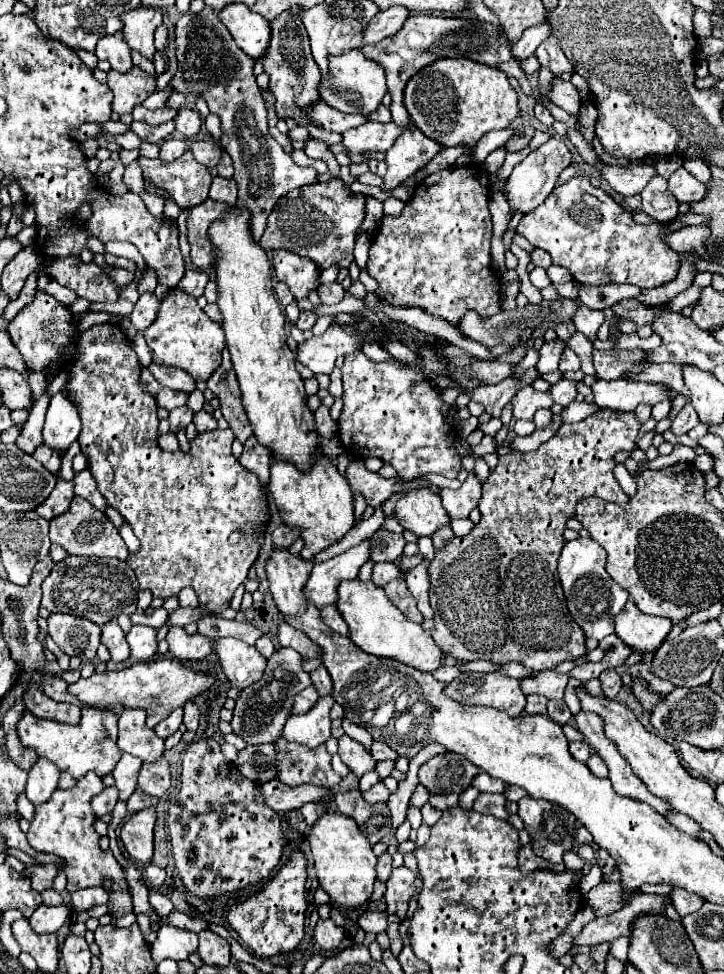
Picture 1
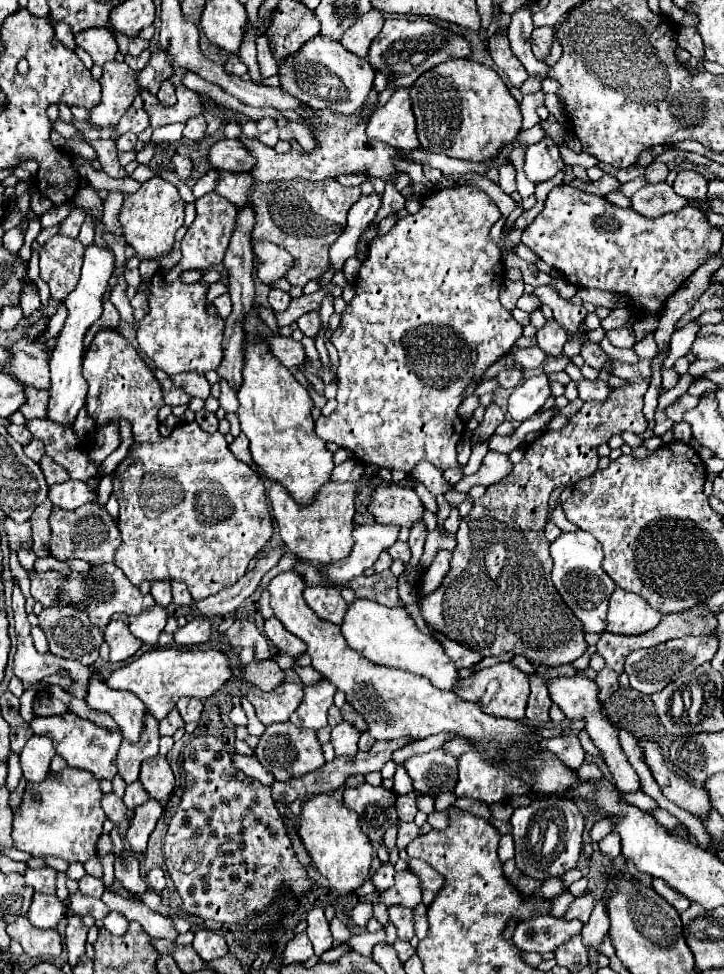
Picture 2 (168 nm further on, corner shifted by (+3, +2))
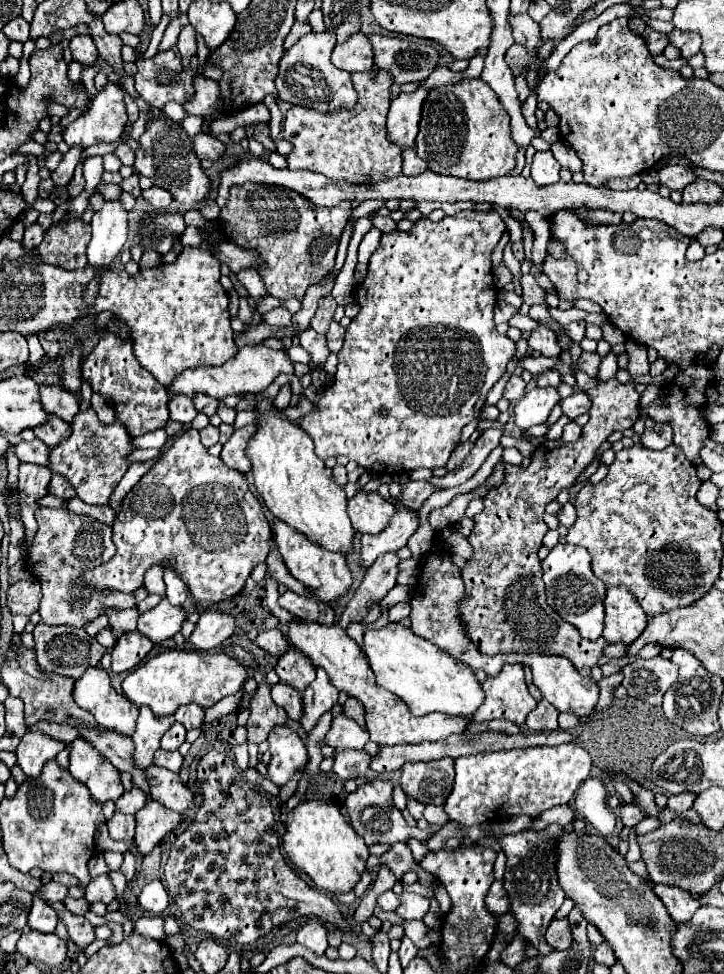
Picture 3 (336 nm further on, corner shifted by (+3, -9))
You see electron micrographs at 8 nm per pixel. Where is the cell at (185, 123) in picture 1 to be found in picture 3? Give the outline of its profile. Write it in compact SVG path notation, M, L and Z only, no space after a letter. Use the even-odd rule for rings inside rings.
M197 133L197 135L193 137L193 151L195 151L195 155L197 155L201 161L203 161L203 159L217 161L217 159L223 155L225 145L223 145L217 137L213 137L213 135L209 135L209 133Z

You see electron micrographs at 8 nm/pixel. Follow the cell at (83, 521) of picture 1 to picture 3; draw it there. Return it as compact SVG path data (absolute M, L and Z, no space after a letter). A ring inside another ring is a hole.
M37 509L35 519L39 523L37 535L29 549L27 569L41 581L43 599L39 605L41 621L47 625L75 625L84 629L85 623L95 619L103 613L103 607L135 607L135 597L119 591L103 593L89 590L81 583L81 576L87 569L95 569L109 561L115 555L115 545L111 541L111 527L87 517L87 515L73 515L71 511L61 509ZM71 591L75 595L82 591L82 600L73 604Z

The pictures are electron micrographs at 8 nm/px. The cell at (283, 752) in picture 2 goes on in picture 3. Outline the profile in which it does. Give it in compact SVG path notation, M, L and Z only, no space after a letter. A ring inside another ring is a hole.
M275 727L267 741L271 753L267 775L275 785L285 785L295 771L303 771L307 767L307 749L293 727Z

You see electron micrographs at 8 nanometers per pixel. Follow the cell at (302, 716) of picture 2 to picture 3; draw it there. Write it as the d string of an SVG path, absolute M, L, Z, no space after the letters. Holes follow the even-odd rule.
M317 669L317 679L305 689L303 693L303 715L297 721L303 731L311 731L323 713L331 711L331 707L337 703L339 691L329 683L329 677L325 671Z

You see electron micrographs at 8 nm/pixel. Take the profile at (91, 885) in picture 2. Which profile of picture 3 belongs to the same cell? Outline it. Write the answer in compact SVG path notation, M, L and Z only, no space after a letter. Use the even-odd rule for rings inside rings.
M101 875L97 879L93 879L87 887L85 887L85 899L87 903L111 903L111 899L115 899L115 889L111 885L111 881L107 879L107 875Z

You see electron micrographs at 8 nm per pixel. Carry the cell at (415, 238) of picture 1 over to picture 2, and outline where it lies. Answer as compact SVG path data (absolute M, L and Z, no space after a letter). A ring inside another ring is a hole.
M461 186L451 190L439 190L423 200L423 208L417 214L409 214L401 218L387 234L379 236L369 244L367 260L361 264L359 276L355 280L355 298L349 302L349 306L341 314L341 324L333 332L331 342L339 352L339 382L337 382L337 408L329 416L319 416L315 420L315 434L325 442L335 442L341 448L349 448L353 456L367 464L377 464L381 468L399 468L409 472L419 460L429 460L435 466L445 468L457 468L457 442L465 432L463 420L457 416L457 408L463 402L463 398L473 390L475 376L477 376L477 362L481 362L481 370L485 372L491 364L495 364L501 356L505 356L515 340L521 336L523 326L517 324L499 302L499 286L502 285L505 275L505 268L501 262L501 250L497 242L491 240L489 230L491 226L501 218L501 212L497 204L479 188L475 186Z

